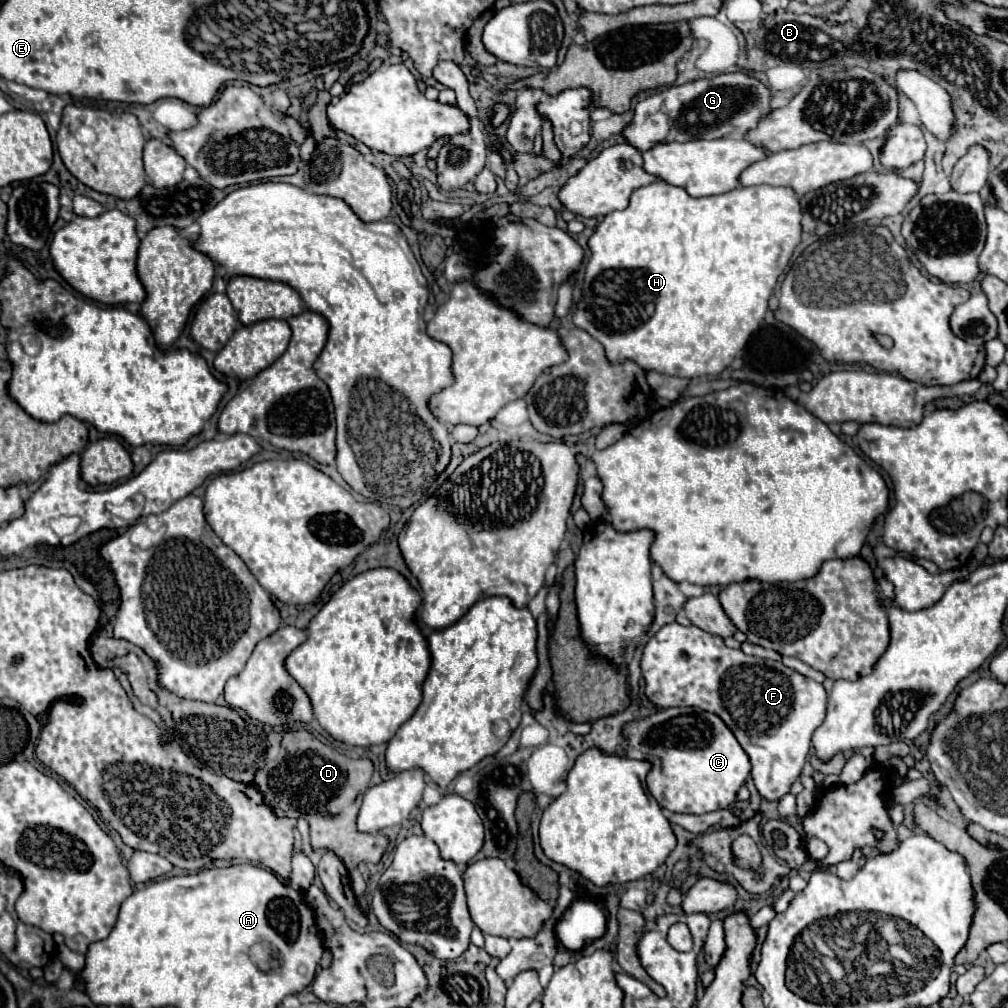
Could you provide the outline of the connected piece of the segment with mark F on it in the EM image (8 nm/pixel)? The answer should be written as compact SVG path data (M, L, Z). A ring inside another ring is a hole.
M669 623L669 625L661 627L661 629L649 639L649 643L647 643L645 649L643 649L643 657L641 657L641 671L643 671L643 679L645 679L645 695L647 695L655 705L665 707L665 709L667 709L667 707L683 707L683 705L701 707L701 709L705 709L705 711L717 713L717 715L731 727L731 731L735 733L735 737L739 739L741 747L747 751L747 755L749 755L749 759L751 759L751 763L753 763L751 777L753 777L755 787L757 787L757 791L761 793L763 799L779 801L783 795L789 793L791 785L797 781L797 777L801 775L801 769L803 769L803 765L805 765L805 761L807 761L807 755L809 755L809 749L811 749L811 735L813 735L813 731L815 731L815 729L823 723L823 719L825 719L827 693L825 693L825 689L823 689L821 683L817 683L817 681L813 681L813 679L807 679L807 677L799 675L797 671L785 667L785 665L779 663L779 661L751 657L751 655L745 655L741 649L729 649L721 637L709 635L709 633L705 633L703 629L699 629L699 627L695 627L695 625L683 627L683 625L679 625L679 623Z

